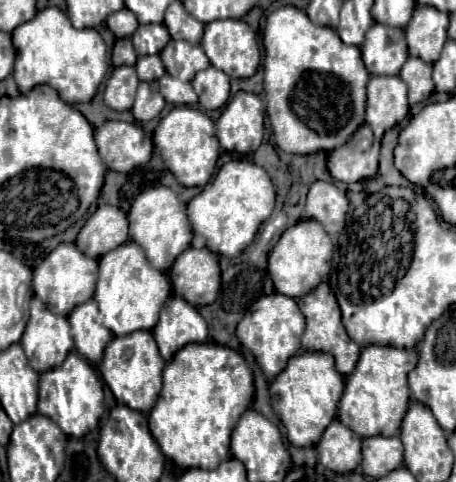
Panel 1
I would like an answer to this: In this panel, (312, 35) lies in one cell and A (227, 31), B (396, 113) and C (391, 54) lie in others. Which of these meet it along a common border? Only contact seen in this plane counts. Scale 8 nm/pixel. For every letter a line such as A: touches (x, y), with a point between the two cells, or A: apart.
A: touches (261, 51)
B: touches (366, 98)
C: touches (363, 61)

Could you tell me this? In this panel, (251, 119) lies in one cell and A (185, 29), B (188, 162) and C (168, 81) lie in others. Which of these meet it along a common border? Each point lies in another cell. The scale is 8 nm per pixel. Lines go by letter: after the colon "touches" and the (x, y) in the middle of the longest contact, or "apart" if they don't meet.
A: apart
B: touches (217, 137)
C: apart

